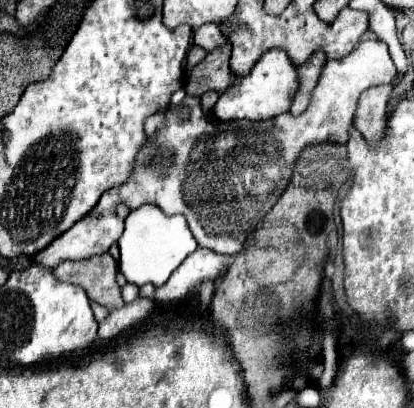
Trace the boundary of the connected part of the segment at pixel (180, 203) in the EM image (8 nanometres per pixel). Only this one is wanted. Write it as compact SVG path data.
M375 39L375 41L361 41L359 47L355 47L349 55L325 63L321 79L311 95L311 103L309 103L307 111L299 117L293 117L291 113L283 113L275 119L267 119L267 121L259 121L259 123L217 121L201 111L199 97L187 95L179 107L185 107L189 111L189 117L181 119L177 113L179 107L171 105L165 113L163 125L157 129L157 133L153 137L147 137L147 141L143 143L143 149L139 151L139 157L135 161L137 163L135 173L131 173L131 177L123 185L113 187L107 193L103 193L103 197L99 199L95 209L91 209L91 213L87 213L87 217L83 217L67 233L59 235L55 241L51 241L51 245L47 249L39 251L39 255L31 257L31 261L35 265L55 267L63 259L89 259L89 257L107 253L107 249L121 237L121 231L123 231L123 221L115 213L117 203L125 203L131 211L141 207L143 203L153 203L169 215L181 213L187 217L189 229L191 229L193 237L197 239L199 247L207 247L207 249L221 253L221 255L239 253L245 245L247 235L255 231L257 223L271 211L271 207L277 203L277 199L285 191L287 183L291 181L293 165L295 165L299 153L307 145L313 145L313 143L325 143L325 141L345 143L349 139L349 129L355 119L359 95L363 91L367 91L369 87L389 85L389 83L393 83L395 77L397 77L397 69L391 61L387 45L383 41Z

